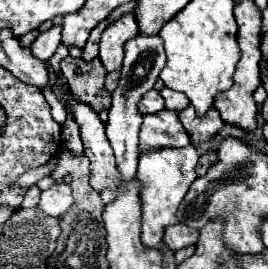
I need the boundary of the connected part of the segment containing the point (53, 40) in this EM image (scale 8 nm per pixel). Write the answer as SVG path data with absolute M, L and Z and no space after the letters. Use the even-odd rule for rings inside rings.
M54 16L54 20L52 20L54 26L50 30L38 34L38 38L30 46L34 56L38 56L42 60L48 60L56 52L56 48L60 44L60 38L62 38L62 20L64 20L64 16Z

